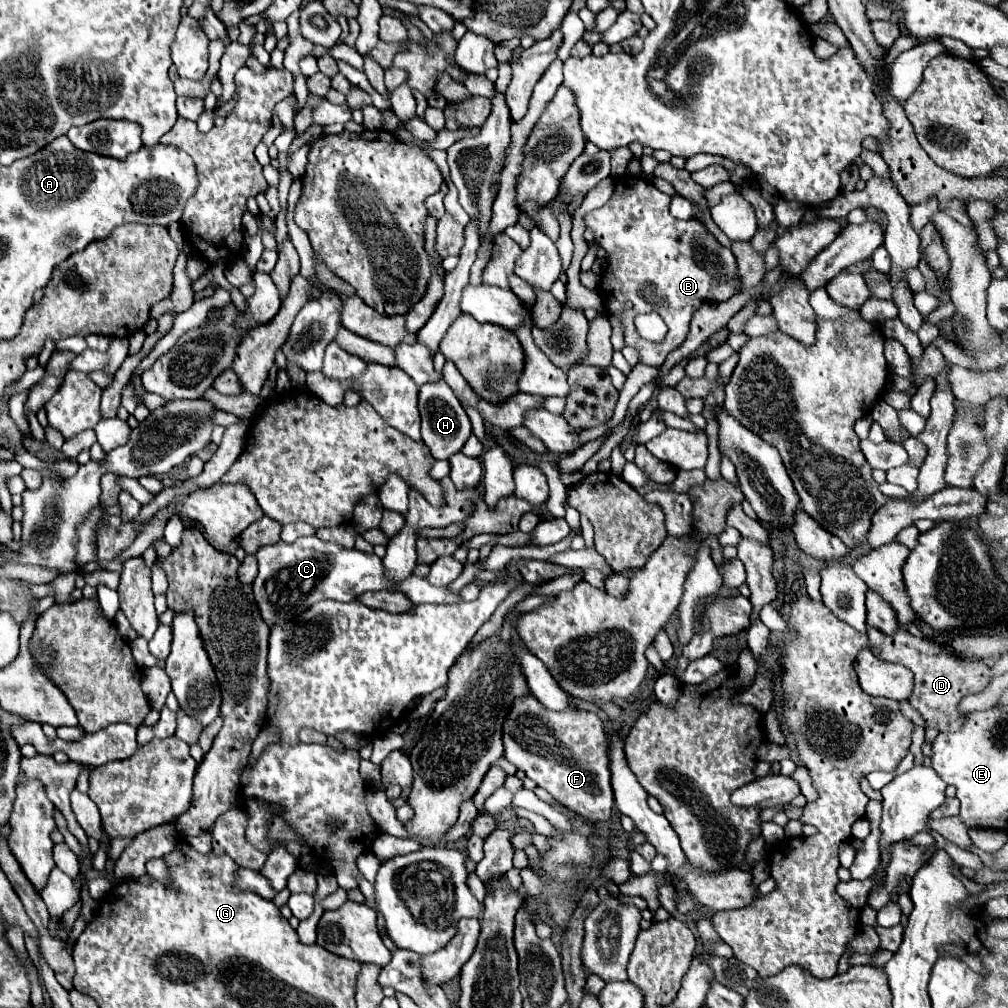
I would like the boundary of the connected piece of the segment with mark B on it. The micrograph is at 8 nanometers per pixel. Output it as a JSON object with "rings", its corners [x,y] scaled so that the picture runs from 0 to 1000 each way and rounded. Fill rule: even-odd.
{"rings":[[[618,175],[618,179],[610,181],[610,190],[604,196],[604,200],[580,214],[582,224],[590,232],[590,240],[602,250],[604,254],[604,266],[600,268],[596,282],[592,290],[596,292],[604,312],[618,312],[620,321],[620,341],[630,343],[636,351],[636,359],[642,363],[656,363],[662,355],[662,351],[670,345],[674,345],[684,329],[684,315],[686,312],[701,298],[719,300],[727,292],[735,288],[735,278],[731,270],[731,258],[727,250],[719,244],[715,244],[701,226],[686,216],[686,218],[672,218],[664,210],[666,194],[654,190],[646,181],[634,175]],[[620,300],[626,300],[626,306],[620,306]],[[640,310],[652,310],[658,312],[658,319],[662,321],[662,331],[658,339],[644,339],[632,331],[630,325],[630,313]]]}

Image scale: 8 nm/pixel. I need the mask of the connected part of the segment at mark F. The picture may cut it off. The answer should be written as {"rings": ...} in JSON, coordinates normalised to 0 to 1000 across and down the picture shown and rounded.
{"rings":[[[529,688],[513,692],[499,718],[501,752],[541,782],[551,794],[578,808],[582,813],[598,815],[608,808],[608,782],[604,780],[604,752],[598,716],[592,708],[566,700],[559,708],[541,704]]]}

